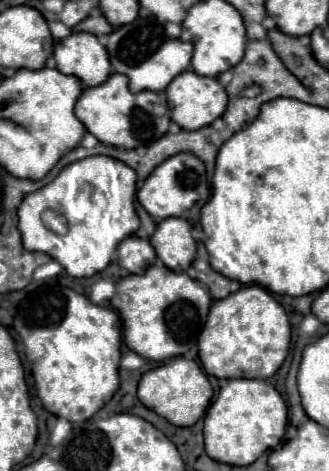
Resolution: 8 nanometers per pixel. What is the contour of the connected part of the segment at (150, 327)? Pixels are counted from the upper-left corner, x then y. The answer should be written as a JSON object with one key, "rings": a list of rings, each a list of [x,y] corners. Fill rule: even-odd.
{"rings":[[[157,262],[145,274],[121,278],[111,304],[123,320],[125,344],[139,356],[161,362],[183,356],[195,346],[211,308],[211,294],[199,280],[189,278],[185,272],[173,272]]]}

